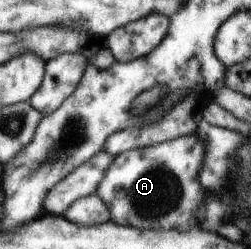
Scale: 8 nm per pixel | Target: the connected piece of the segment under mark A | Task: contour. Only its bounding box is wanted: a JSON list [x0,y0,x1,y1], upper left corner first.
[94,135,206,230]

